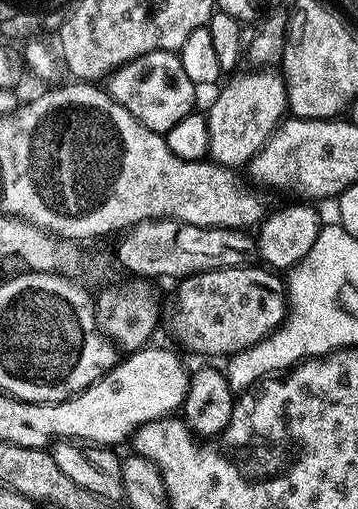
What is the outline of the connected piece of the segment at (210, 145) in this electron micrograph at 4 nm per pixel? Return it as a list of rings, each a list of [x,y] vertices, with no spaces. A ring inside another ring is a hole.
[[[262,69],[262,70],[259,70],[257,73],[250,73],[250,74],[254,74],[254,75],[242,75],[239,77],[239,79],[232,80],[231,83],[228,84],[227,87],[224,88],[223,91],[220,92],[219,95],[215,97],[214,104],[211,105],[210,111],[207,110],[205,112],[206,124],[208,125],[207,152],[208,152],[209,158],[213,160],[213,162],[220,164],[222,167],[229,167],[231,169],[237,169],[237,167],[240,166],[241,163],[242,163],[242,166],[244,164],[247,164],[251,156],[255,155],[256,152],[259,149],[261,149],[264,142],[264,137],[269,135],[270,132],[273,131],[274,128],[277,127],[278,124],[282,122],[284,116],[287,114],[287,111],[288,111],[284,80],[281,74],[279,74],[277,70]]]

